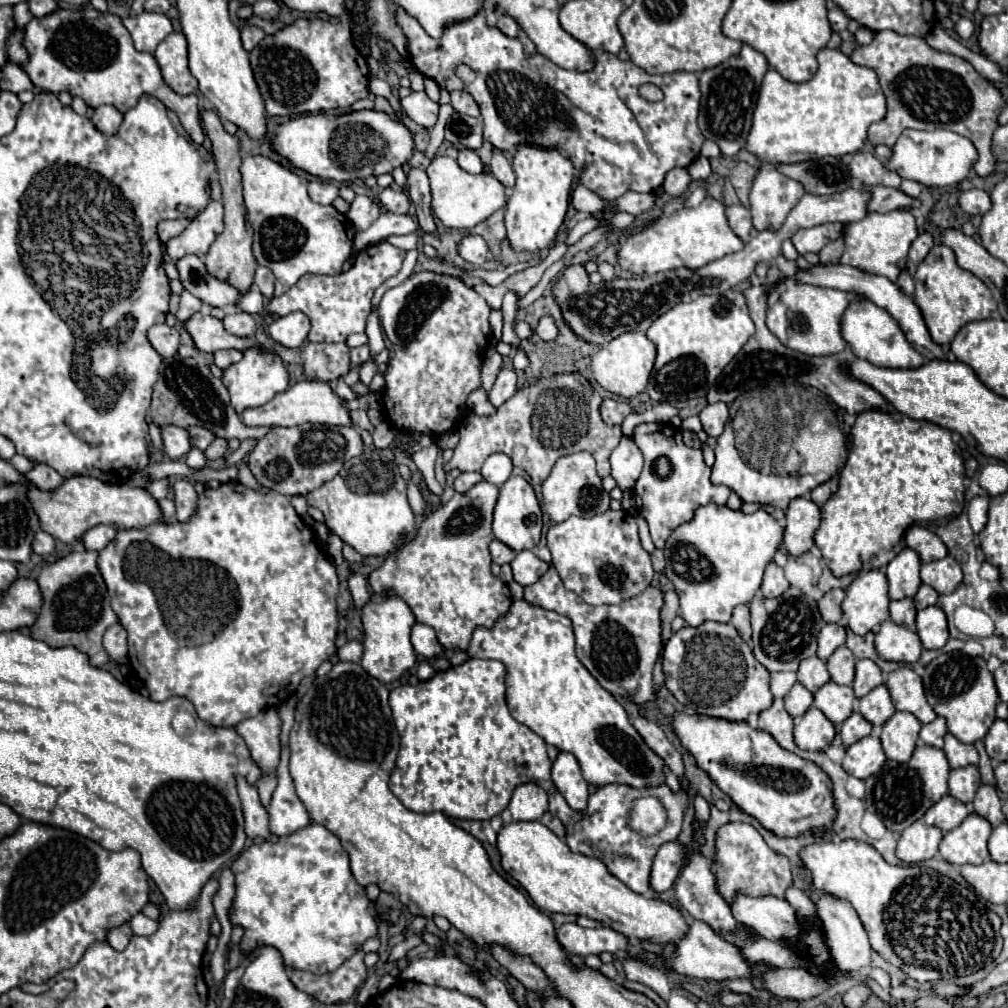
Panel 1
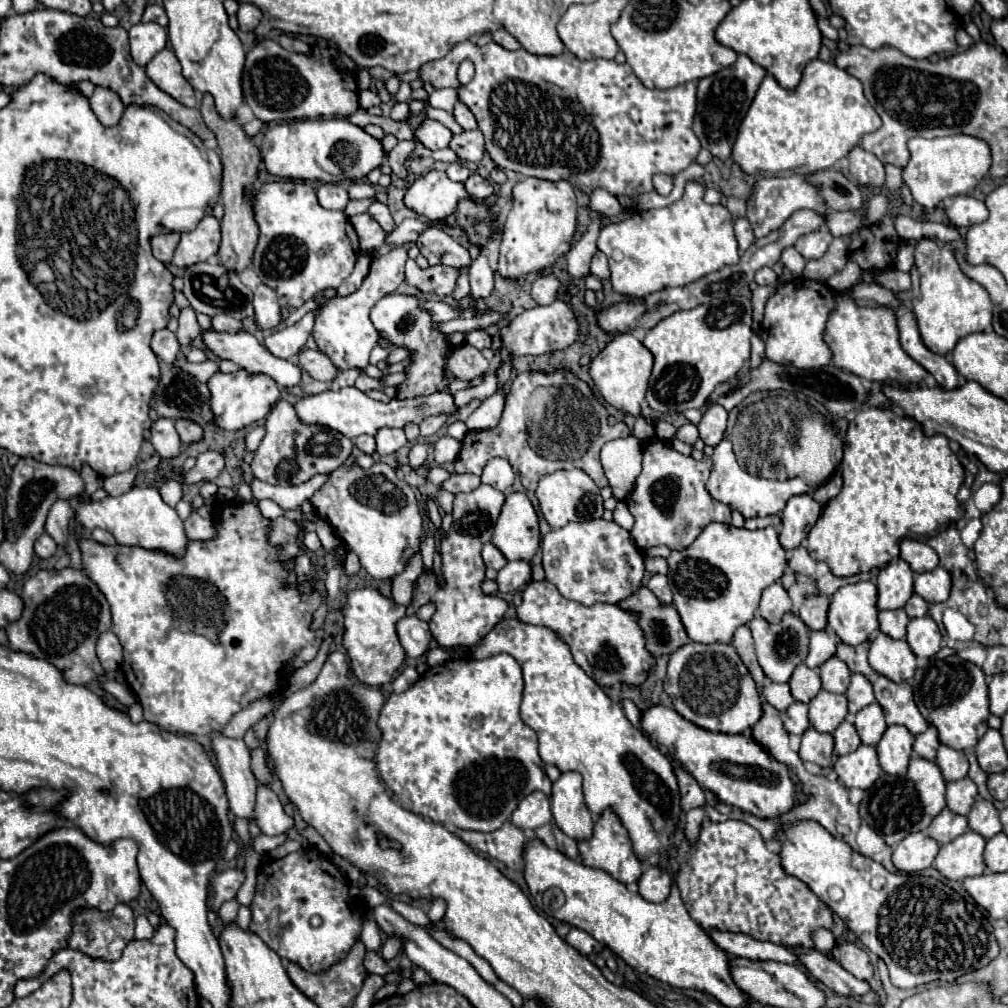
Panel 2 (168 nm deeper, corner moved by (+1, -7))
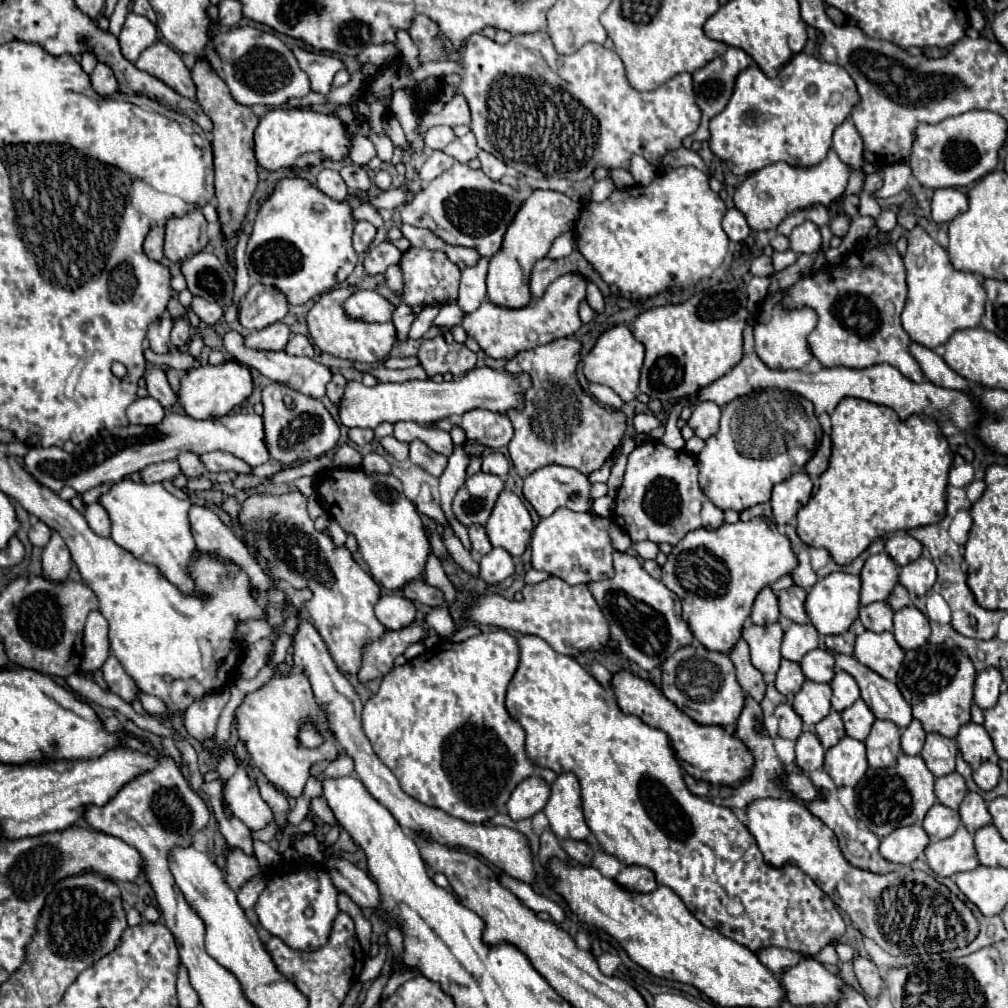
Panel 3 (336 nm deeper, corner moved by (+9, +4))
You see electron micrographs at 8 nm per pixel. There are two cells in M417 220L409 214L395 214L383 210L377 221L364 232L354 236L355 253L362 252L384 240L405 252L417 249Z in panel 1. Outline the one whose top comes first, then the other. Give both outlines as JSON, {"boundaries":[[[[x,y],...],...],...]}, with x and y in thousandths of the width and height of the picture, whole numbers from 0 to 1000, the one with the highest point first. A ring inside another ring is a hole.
{"boundaries":[[[[380,208],[374,219],[361,230],[354,230],[351,234],[352,251],[359,250],[388,234],[414,232],[416,223],[414,218],[406,212],[392,212]]],[[[408,231],[399,234],[388,234],[385,235],[385,237],[383,237],[382,239],[387,241],[388,243],[396,245],[396,247],[399,247],[402,250],[405,250],[408,247],[410,248],[414,247],[413,244],[414,238],[415,238],[415,233]]]]}

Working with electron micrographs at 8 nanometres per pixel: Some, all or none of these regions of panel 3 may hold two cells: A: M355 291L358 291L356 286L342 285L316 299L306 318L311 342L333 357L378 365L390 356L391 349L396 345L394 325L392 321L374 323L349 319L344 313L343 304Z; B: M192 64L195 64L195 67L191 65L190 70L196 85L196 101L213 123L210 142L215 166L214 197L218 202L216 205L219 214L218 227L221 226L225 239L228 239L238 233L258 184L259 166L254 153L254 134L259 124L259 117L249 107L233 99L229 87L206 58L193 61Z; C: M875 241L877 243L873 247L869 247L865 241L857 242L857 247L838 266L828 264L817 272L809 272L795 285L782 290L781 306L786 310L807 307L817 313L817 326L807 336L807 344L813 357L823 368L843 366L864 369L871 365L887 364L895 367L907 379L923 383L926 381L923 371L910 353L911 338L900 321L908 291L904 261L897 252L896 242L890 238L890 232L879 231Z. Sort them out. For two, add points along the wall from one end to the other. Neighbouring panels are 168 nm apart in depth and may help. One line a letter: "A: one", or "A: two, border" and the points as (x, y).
A: one
B: one
C: one

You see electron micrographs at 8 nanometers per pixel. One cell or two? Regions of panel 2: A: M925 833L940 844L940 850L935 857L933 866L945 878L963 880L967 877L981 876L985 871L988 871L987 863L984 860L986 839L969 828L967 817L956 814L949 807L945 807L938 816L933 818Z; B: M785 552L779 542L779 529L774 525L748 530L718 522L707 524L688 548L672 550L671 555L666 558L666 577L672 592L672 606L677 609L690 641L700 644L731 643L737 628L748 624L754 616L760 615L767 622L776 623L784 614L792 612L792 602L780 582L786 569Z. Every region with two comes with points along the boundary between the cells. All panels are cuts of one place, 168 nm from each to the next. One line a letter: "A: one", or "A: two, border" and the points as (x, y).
A: two, border (969, 828), (947, 843), (940, 845)
B: two, border (779, 581), (773, 581), (761, 593), (757, 609), (758, 614)

